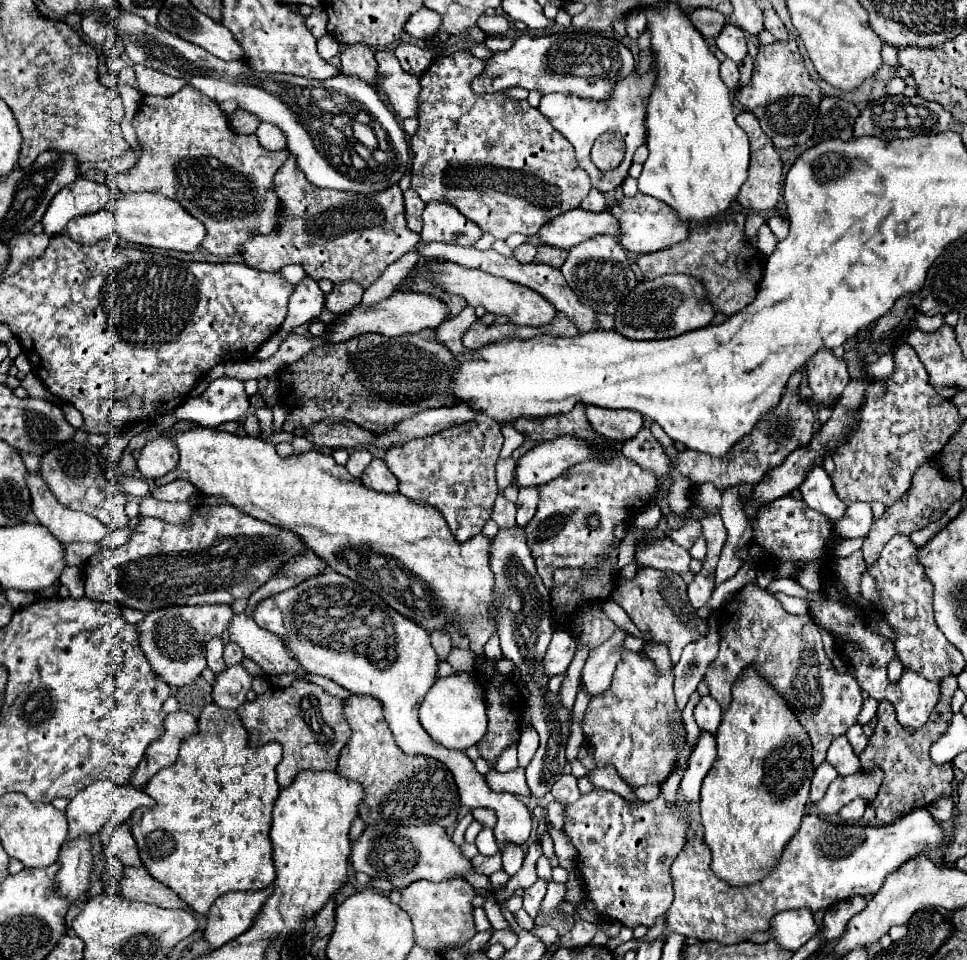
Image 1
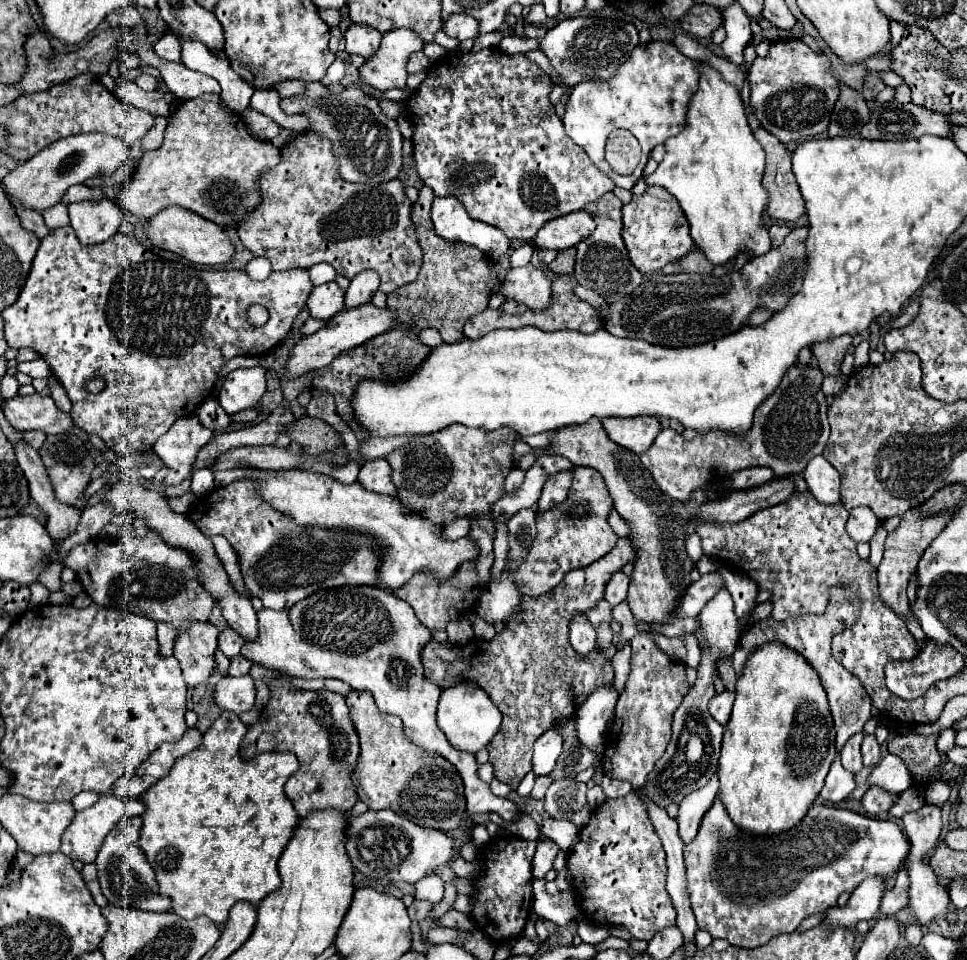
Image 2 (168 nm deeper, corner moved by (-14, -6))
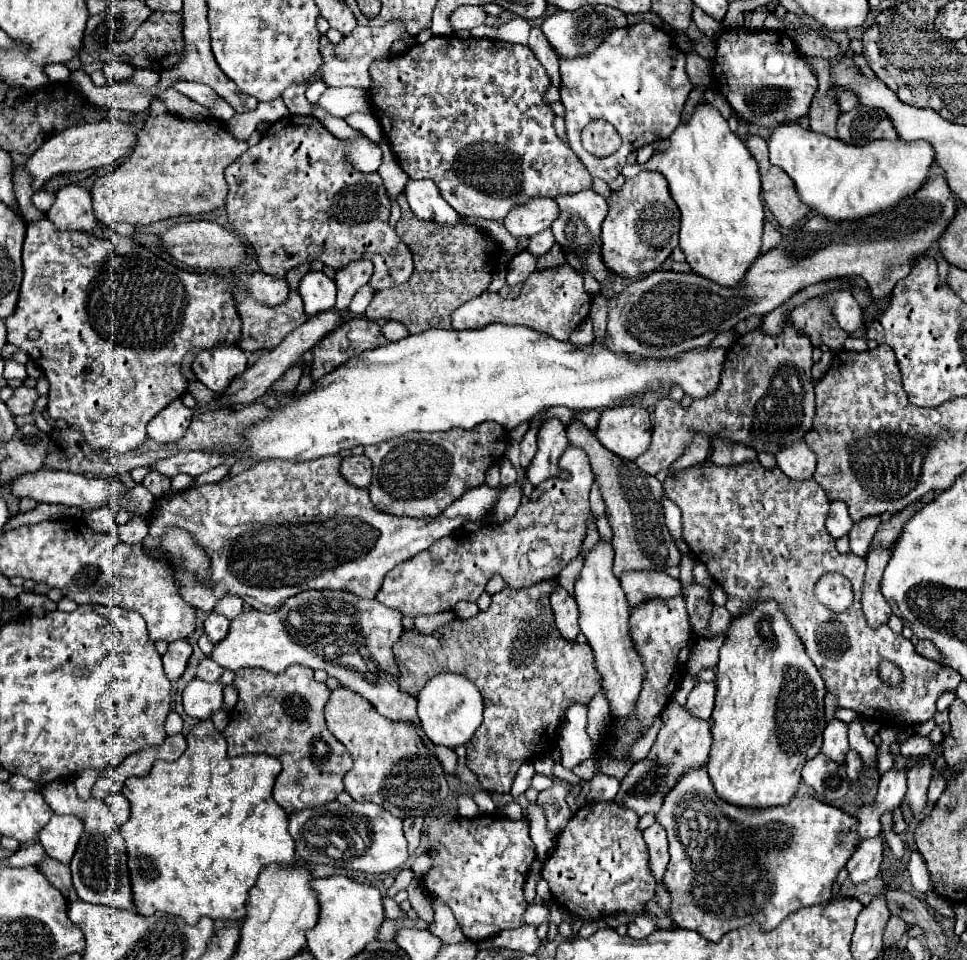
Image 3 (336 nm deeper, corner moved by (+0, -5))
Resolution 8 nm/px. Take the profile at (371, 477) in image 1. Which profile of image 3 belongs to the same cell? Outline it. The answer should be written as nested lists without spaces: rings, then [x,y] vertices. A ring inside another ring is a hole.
[[[350,455],[342,459],[340,473],[348,483],[356,487],[368,487],[370,477],[372,477],[372,467],[366,455]]]

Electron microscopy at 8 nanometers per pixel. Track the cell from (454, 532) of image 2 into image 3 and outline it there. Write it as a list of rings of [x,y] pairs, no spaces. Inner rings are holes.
[[[328,455],[306,463],[292,463],[292,461],[260,461],[252,465],[248,471],[232,477],[222,479],[218,483],[206,483],[190,487],[184,493],[176,493],[174,497],[162,497],[158,499],[156,515],[150,519],[150,531],[142,539],[142,549],[152,555],[154,559],[168,565],[172,579],[186,601],[186,605],[202,611],[212,611],[216,603],[224,595],[238,595],[244,603],[252,605],[258,611],[272,613],[284,605],[288,597],[294,597],[296,593],[310,591],[310,589],[330,589],[330,591],[346,591],[362,599],[374,599],[384,575],[396,567],[398,563],[414,557],[416,553],[428,549],[436,539],[450,535],[454,529],[462,527],[466,521],[482,519],[484,513],[488,513],[498,499],[500,489],[492,489],[488,485],[480,485],[476,489],[470,489],[454,501],[444,513],[436,517],[426,519],[412,519],[412,517],[392,517],[386,513],[380,513],[370,497],[368,489],[354,487],[348,483],[338,467],[342,463],[340,455]],[[180,527],[188,531],[198,543],[208,559],[208,579],[204,581],[198,577],[198,573],[182,573],[176,561],[168,557],[168,553],[162,549],[160,541],[162,535],[172,529]]]

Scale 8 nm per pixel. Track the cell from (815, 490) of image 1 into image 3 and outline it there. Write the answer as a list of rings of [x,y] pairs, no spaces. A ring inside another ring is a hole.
[[[792,441],[792,445],[776,453],[776,463],[792,481],[812,479],[816,469],[816,457],[808,449],[806,441]]]

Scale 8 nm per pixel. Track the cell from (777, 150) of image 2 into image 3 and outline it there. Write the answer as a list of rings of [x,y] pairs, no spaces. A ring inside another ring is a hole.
[[[752,135],[748,139],[748,149],[758,163],[762,177],[762,197],[768,209],[782,227],[796,225],[810,213],[810,209],[800,201],[792,179],[778,167],[772,167],[772,163],[768,161],[768,145],[762,137]]]

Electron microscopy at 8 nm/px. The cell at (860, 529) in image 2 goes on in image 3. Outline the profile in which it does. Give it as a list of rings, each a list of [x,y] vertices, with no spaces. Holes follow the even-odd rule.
[[[832,501],[830,503],[830,513],[826,517],[826,529],[828,533],[838,539],[838,537],[844,537],[848,535],[848,531],[852,529],[852,519],[848,515],[848,509],[844,505],[844,501]]]

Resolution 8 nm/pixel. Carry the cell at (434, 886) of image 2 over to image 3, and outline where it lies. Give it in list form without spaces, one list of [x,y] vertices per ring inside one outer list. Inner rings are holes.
[[[432,901],[432,909],[434,909],[434,921],[432,925],[428,925],[428,929],[442,939],[442,943],[460,943],[466,941],[460,925],[456,923],[456,919],[452,917],[452,911],[446,905],[440,905],[436,901]]]

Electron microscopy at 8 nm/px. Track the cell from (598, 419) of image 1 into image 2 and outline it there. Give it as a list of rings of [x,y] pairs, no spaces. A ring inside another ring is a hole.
[[[636,416],[636,418],[604,418],[602,426],[606,434],[622,448],[642,454],[660,434],[660,422],[654,416]]]

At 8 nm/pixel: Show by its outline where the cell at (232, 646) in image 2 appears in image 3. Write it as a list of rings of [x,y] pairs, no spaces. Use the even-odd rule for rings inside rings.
[[[210,613],[204,621],[204,631],[208,633],[212,643],[222,641],[228,633],[228,627],[230,627],[230,621],[224,615],[218,615],[218,613]]]

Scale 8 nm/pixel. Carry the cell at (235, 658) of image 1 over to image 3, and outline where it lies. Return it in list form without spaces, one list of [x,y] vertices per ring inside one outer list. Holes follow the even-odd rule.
[[[206,657],[206,659],[198,665],[196,677],[198,677],[198,679],[202,679],[202,681],[212,683],[212,681],[218,681],[218,679],[220,679],[222,671],[224,671],[224,669],[222,669],[216,661],[212,661],[212,659],[208,659],[208,657]]]

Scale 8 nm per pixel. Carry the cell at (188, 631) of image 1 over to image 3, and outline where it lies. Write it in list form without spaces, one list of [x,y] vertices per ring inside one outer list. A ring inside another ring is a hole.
[[[180,639],[180,641],[172,641],[168,645],[168,651],[166,655],[162,657],[162,663],[164,663],[164,671],[166,671],[166,677],[170,681],[176,681],[184,669],[186,669],[186,663],[192,655],[192,647],[186,639]]]

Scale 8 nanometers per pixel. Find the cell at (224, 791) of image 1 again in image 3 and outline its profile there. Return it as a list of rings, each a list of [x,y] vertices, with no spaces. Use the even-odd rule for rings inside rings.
[[[200,721],[190,735],[186,737],[188,749],[184,751],[184,755],[178,761],[156,761],[150,775],[138,779],[132,777],[126,781],[126,785],[122,787],[122,793],[126,795],[126,799],[130,801],[130,819],[120,827],[120,833],[124,837],[126,843],[126,853],[128,853],[128,871],[130,871],[130,883],[132,883],[132,901],[134,901],[134,909],[136,913],[140,913],[142,917],[150,917],[156,911],[164,911],[176,917],[182,917],[188,925],[196,925],[196,921],[200,917],[210,917],[210,919],[222,919],[222,921],[238,921],[246,917],[246,901],[250,895],[250,889],[256,885],[258,875],[264,867],[268,867],[270,863],[282,863],[284,867],[288,867],[294,861],[294,841],[286,831],[288,825],[288,815],[280,809],[280,805],[276,805],[274,797],[272,797],[272,787],[274,781],[280,773],[280,761],[276,757],[270,755],[242,755],[242,757],[228,757],[226,755],[226,741],[222,737],[220,731],[216,731],[216,727],[212,725],[212,721]]]

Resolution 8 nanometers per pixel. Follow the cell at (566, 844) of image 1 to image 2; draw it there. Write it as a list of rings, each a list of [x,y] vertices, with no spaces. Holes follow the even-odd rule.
[[[548,818],[544,820],[540,832],[548,838],[552,838],[562,850],[574,850],[574,846],[578,844],[578,828],[568,822],[568,820],[554,820],[554,818]]]

